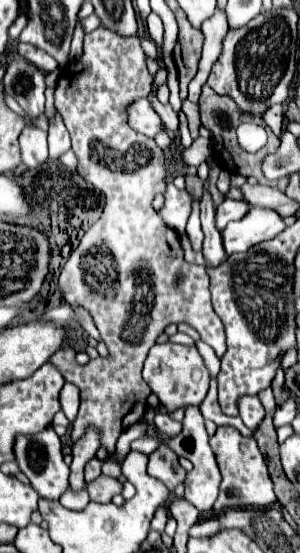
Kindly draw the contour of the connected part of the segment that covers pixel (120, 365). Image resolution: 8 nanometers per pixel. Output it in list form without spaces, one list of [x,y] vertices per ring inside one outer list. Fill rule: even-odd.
[[[101,27],[85,35],[83,55],[75,61],[69,61],[69,65],[61,71],[61,77],[55,87],[55,109],[61,113],[63,123],[71,133],[73,151],[79,159],[77,173],[107,197],[101,219],[81,237],[79,247],[67,259],[59,275],[59,287],[69,305],[77,303],[93,315],[95,325],[101,331],[101,339],[109,349],[109,357],[97,357],[82,366],[75,360],[74,349],[67,345],[53,353],[49,361],[61,371],[65,381],[77,385],[81,391],[81,407],[71,427],[71,441],[79,441],[89,425],[95,427],[101,435],[101,447],[107,449],[107,459],[103,461],[101,471],[109,477],[121,477],[121,463],[111,459],[119,435],[133,423],[139,423],[145,415],[145,403],[151,391],[141,377],[143,359],[147,357],[147,351],[163,333],[163,329],[169,323],[189,323],[201,333],[201,339],[215,349],[217,357],[221,357],[227,349],[223,323],[211,307],[209,277],[205,273],[205,267],[191,265],[183,259],[179,235],[169,225],[165,225],[159,213],[151,207],[155,193],[165,191],[165,157],[153,139],[129,127],[125,113],[129,103],[149,95],[151,83],[153,79],[147,71],[145,53],[141,49],[139,37],[125,39]]]

